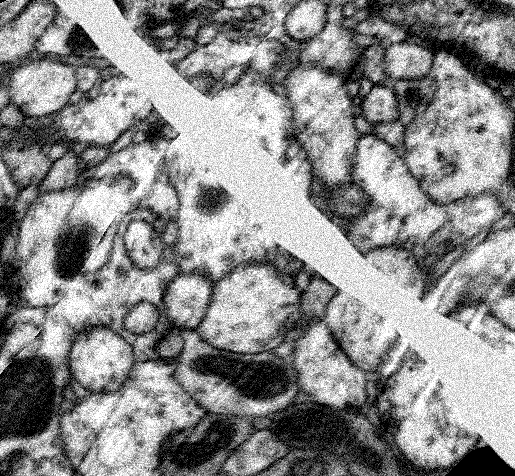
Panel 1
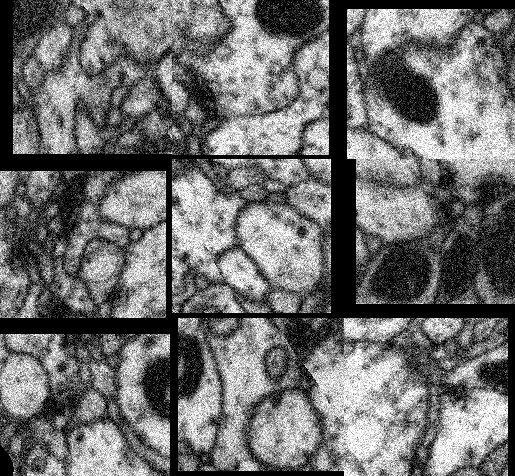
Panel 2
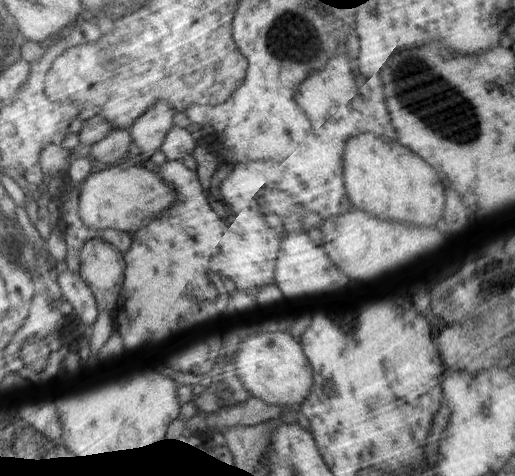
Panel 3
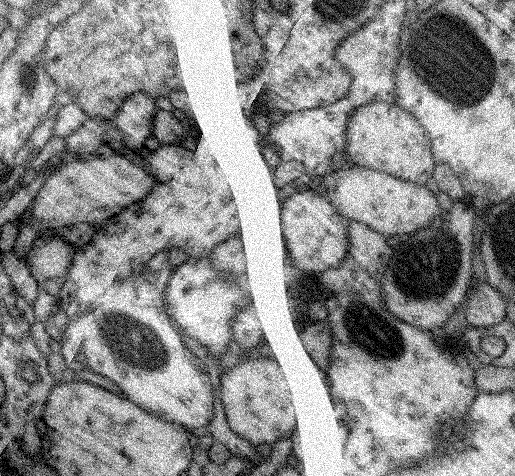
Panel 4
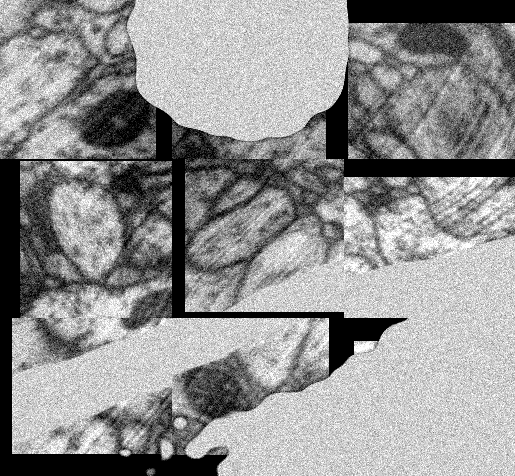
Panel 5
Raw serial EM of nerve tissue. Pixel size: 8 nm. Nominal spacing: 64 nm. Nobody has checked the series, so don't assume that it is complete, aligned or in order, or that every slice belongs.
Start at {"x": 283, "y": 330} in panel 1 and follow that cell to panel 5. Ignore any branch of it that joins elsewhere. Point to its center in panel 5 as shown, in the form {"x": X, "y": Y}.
{"x": 231, "y": 237}

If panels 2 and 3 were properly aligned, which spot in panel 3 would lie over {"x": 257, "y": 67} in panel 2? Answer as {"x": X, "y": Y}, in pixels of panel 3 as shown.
{"x": 272, "y": 104}

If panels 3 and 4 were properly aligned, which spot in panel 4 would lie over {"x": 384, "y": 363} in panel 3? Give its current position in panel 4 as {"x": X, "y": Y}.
{"x": 420, "y": 386}

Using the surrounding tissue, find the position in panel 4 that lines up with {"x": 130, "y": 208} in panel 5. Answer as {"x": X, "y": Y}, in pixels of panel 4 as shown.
{"x": 223, "y": 352}

